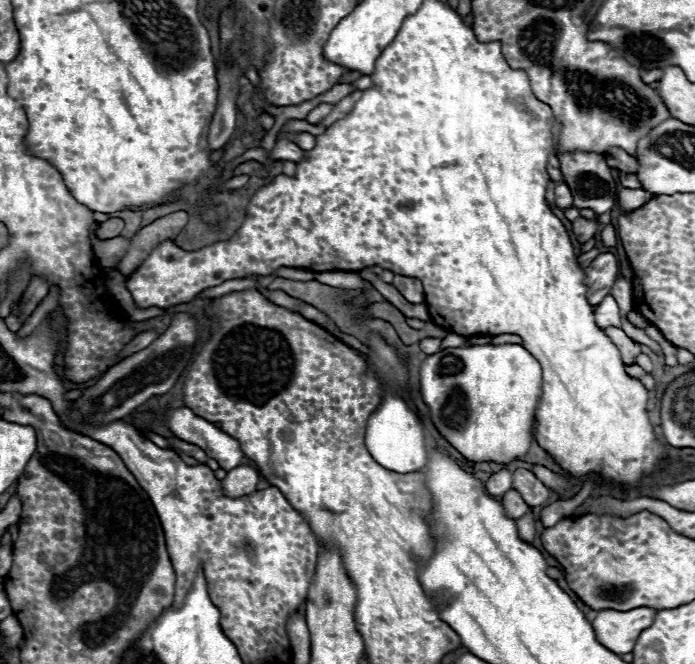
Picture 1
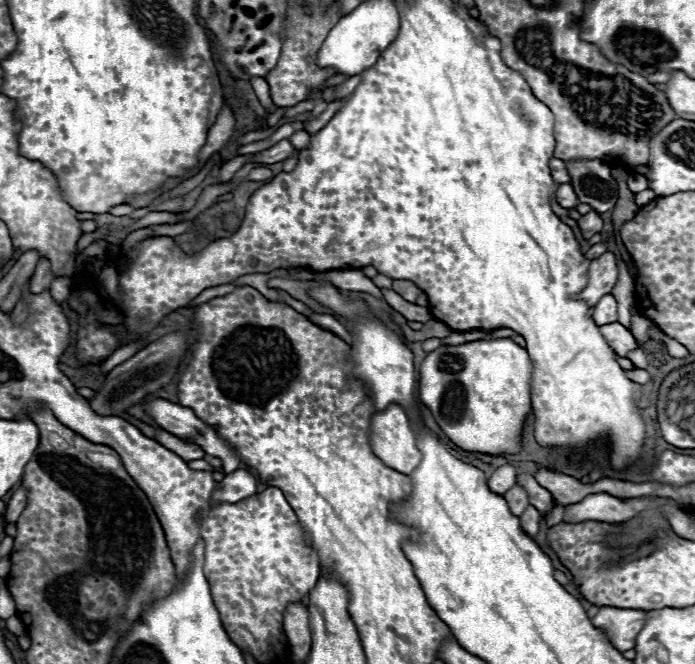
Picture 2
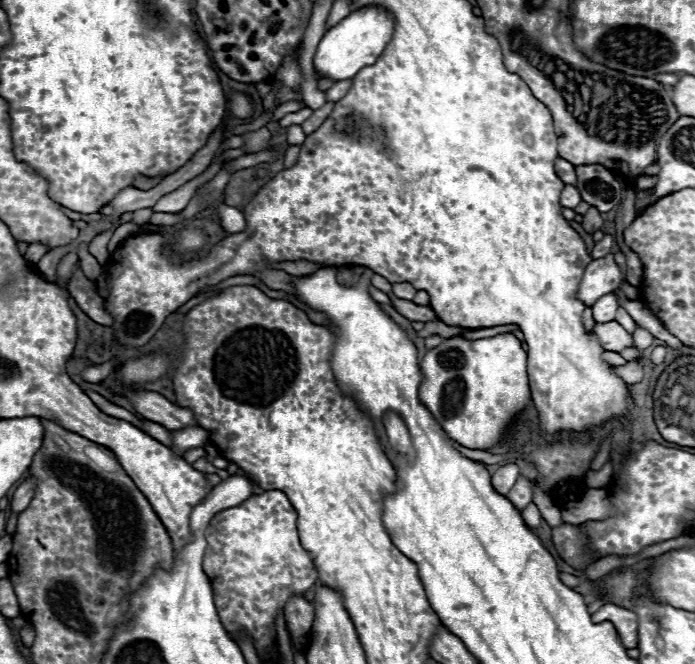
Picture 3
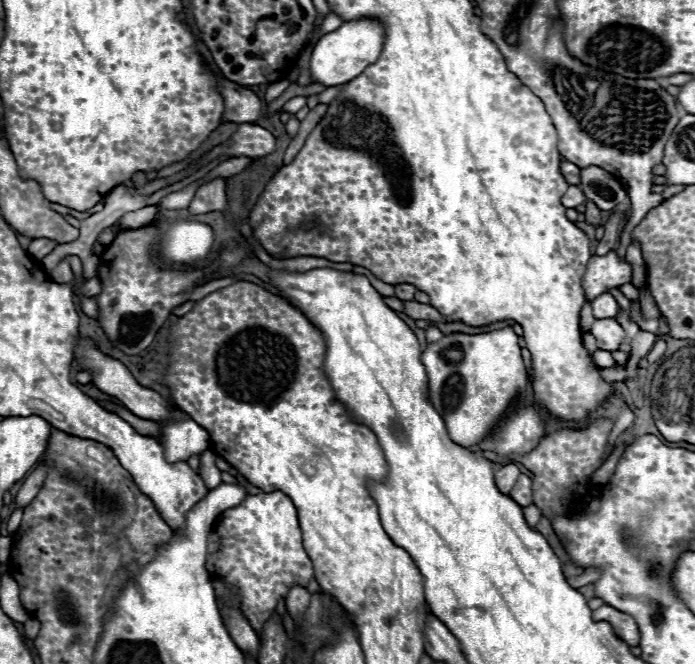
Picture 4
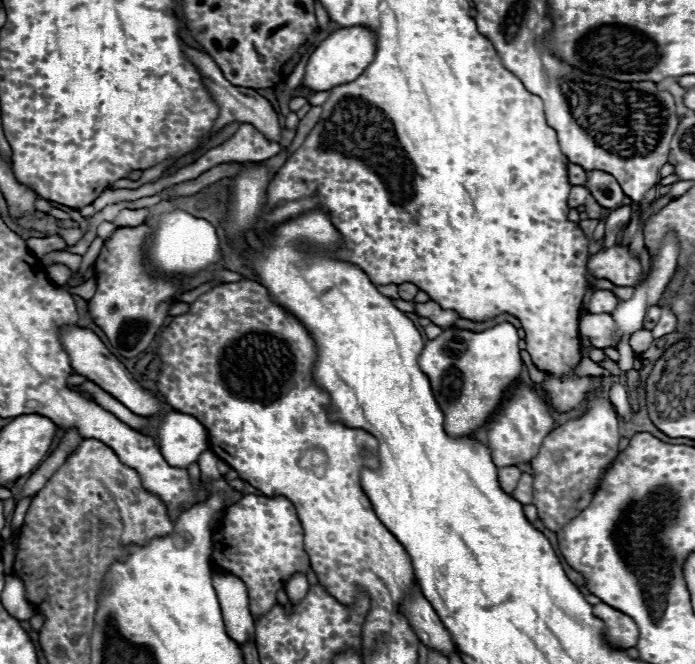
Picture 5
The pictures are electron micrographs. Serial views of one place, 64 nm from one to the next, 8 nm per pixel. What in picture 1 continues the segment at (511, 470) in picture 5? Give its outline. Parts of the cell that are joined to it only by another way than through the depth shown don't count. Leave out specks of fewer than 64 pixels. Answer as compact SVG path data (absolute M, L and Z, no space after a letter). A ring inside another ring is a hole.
M502 468L500 472L492 474L486 482L486 490L492 496L504 496L504 492L508 492L512 488L512 472L508 468Z

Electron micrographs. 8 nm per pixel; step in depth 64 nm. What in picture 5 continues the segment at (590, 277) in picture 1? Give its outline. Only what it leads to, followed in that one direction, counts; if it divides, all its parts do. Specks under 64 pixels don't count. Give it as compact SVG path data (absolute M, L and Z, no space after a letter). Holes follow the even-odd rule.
M610 246L588 260L588 270L594 278L610 280L616 286L634 286L636 270L640 268L640 260L630 252L628 246Z

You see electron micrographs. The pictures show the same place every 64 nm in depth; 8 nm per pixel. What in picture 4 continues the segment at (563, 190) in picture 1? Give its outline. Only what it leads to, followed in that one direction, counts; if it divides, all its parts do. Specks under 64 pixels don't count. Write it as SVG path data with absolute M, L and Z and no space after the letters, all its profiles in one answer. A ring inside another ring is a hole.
M570 186L568 192L566 192L564 198L562 198L562 204L564 204L566 208L576 208L576 206L580 206L580 204L584 204L584 202L586 202L586 196L584 196L584 192L582 192L578 186Z

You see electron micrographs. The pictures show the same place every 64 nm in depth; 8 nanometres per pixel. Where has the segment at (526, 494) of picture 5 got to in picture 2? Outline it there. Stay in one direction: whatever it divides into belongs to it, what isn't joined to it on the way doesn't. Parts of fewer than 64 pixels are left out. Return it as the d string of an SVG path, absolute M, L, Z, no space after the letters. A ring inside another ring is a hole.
M516 484L512 490L508 490L508 494L504 494L504 498L506 498L510 510L512 510L516 516L520 516L520 514L526 510L526 506L530 504L530 502L528 502L528 492L526 492L520 484Z

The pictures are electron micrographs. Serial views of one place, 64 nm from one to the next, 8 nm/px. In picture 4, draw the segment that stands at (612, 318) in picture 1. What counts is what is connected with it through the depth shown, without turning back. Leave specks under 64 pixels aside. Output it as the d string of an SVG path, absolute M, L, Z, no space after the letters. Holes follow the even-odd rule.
M604 292L592 300L592 310L594 310L594 318L614 318L620 306L612 294Z

